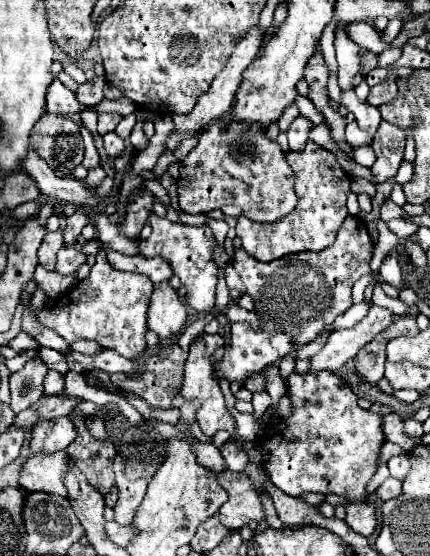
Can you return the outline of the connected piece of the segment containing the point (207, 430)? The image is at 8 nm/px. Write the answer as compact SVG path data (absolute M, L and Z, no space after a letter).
M199 335L191 347L189 347L189 359L185 363L185 379L183 379L183 387L181 387L181 395L183 397L199 397L201 407L197 411L197 423L201 427L201 431L209 437L215 435L215 431L225 429L229 433L233 433L235 437L235 419L229 415L227 405L225 405L225 397L219 389L219 383L215 379L215 369L213 369L213 361L205 357L205 343L203 343L203 335Z

